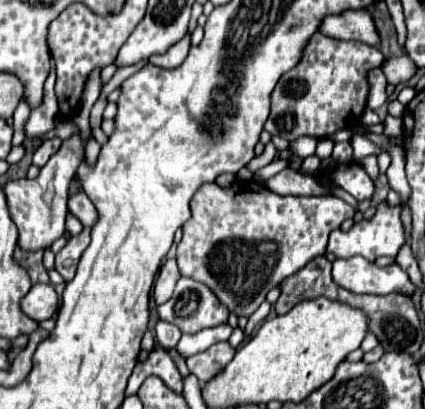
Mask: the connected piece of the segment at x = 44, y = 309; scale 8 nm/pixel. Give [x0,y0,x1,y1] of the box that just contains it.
[22,284,58,322]

